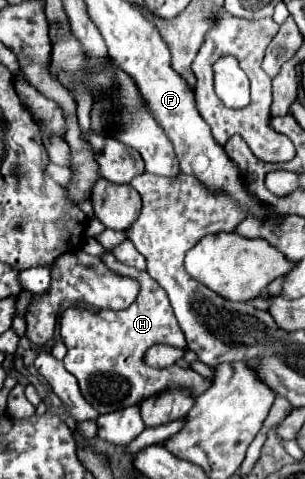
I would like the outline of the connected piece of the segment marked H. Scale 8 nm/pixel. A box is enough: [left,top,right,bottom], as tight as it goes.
[61,253,213,415]

